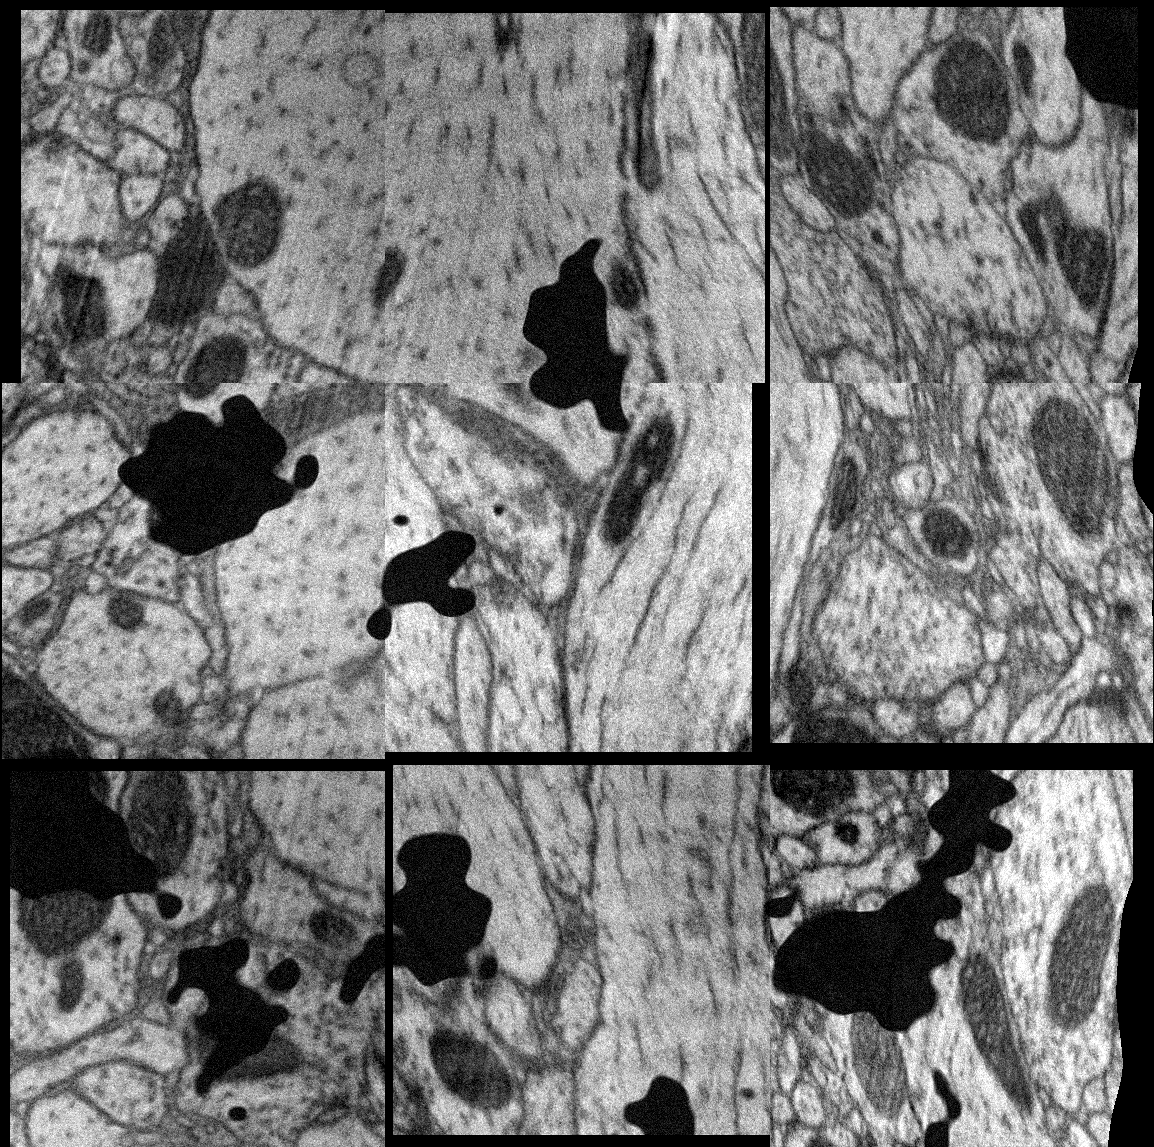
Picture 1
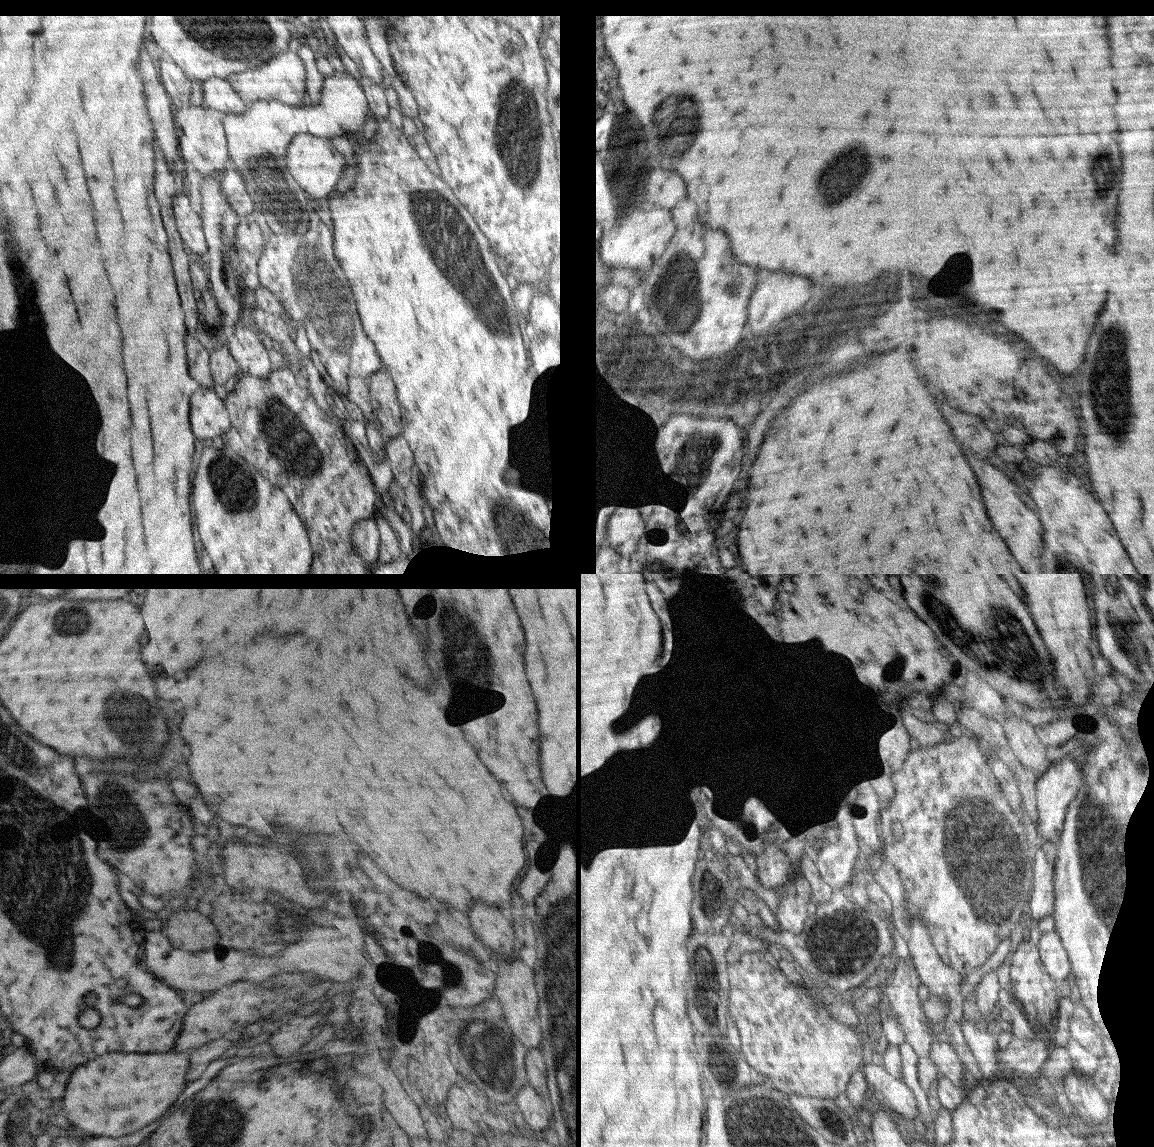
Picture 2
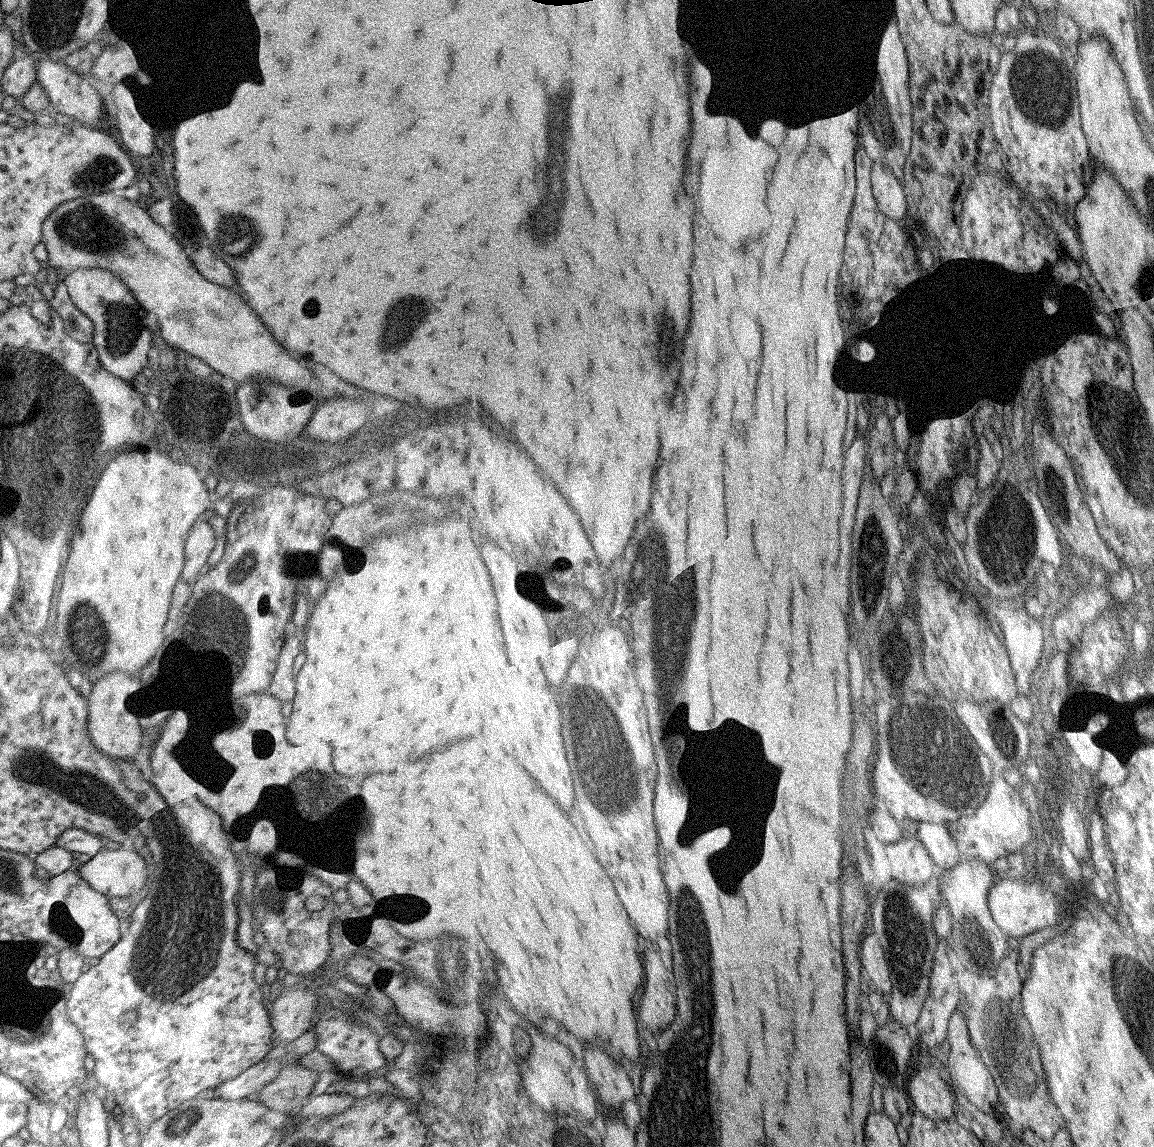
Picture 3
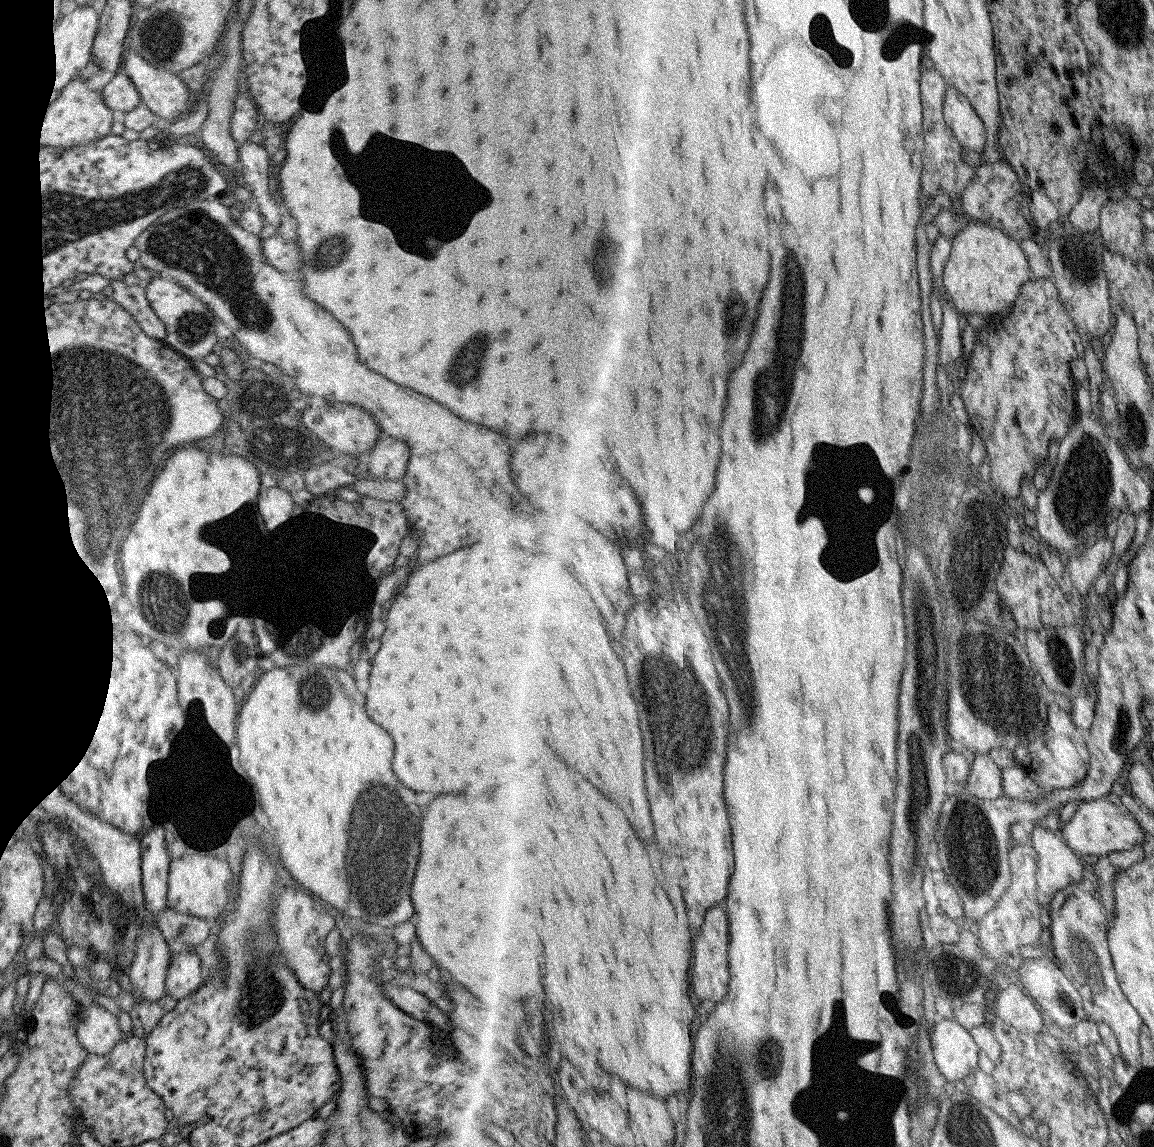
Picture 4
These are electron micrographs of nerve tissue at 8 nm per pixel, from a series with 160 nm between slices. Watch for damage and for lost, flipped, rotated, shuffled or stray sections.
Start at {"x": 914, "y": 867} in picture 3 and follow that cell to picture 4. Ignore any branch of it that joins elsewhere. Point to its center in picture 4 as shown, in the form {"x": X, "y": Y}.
{"x": 986, "y": 781}

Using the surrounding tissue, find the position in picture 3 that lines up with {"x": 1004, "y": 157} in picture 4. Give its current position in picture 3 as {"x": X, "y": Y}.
{"x": 914, "y": 219}

